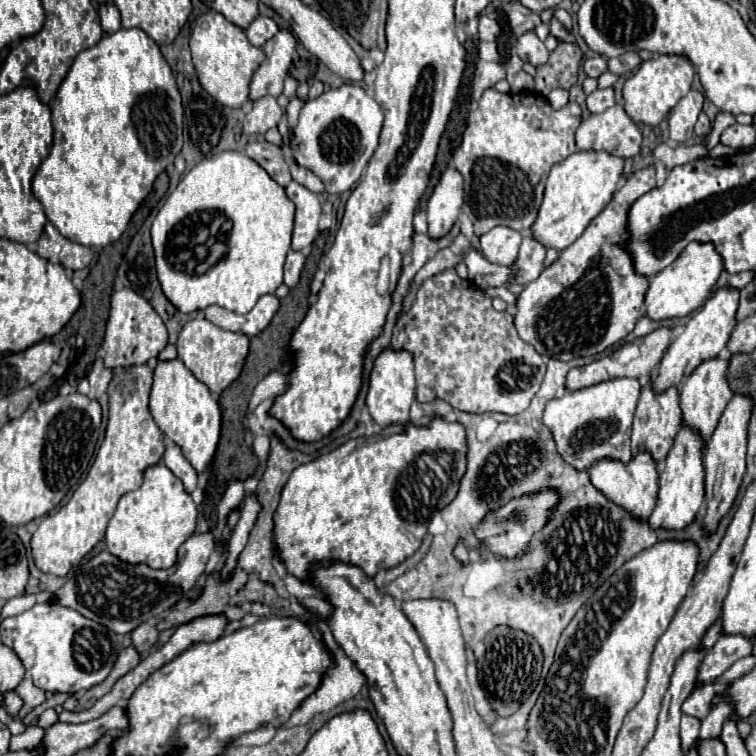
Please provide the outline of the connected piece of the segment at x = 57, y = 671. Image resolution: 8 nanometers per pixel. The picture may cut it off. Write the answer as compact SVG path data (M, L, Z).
M57 601L35 603L31 609L3 619L1 637L3 643L19 655L35 687L69 695L99 685L109 675L123 649L117 633L111 633L107 627L83 617L75 609L59 605Z

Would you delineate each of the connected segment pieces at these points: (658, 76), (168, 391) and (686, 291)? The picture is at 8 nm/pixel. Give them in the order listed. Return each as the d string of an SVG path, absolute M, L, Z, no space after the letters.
M655 55L643 61L639 69L623 85L623 107L631 119L641 125L659 125L671 107L691 89L695 77L695 67L687 55Z
M179 359L159 361L155 367L149 409L157 427L183 449L183 455L191 461L193 469L197 473L209 469L221 435L221 409L209 389Z
M691 241L691 245L683 249L677 261L673 261L667 269L651 277L645 295L645 315L651 319L671 319L695 311L711 293L721 271L723 271L723 257L719 257L715 245L711 245L711 241Z

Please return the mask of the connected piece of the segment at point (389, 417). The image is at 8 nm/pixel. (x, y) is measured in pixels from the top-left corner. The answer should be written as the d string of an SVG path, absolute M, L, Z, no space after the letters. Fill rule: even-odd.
M383 349L375 363L373 371L369 375L369 389L367 389L367 409L373 417L373 421L381 427L401 423L405 425L409 421L409 407L411 401L415 399L415 363L413 363L413 353L407 349Z

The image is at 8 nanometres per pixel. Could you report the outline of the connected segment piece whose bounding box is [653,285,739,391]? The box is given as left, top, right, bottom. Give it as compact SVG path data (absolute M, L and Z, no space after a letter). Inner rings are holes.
M729 285L719 287L715 293L711 293L711 297L703 303L703 307L689 319L689 323L685 325L683 333L679 333L673 343L669 345L667 353L661 359L661 365L657 369L657 377L655 377L655 391L665 391L671 385L679 385L681 375L691 375L691 371L705 359L717 357L719 351L723 347L727 347L727 341L731 337L731 331L737 325L735 313L739 307L739 289L731 289Z

